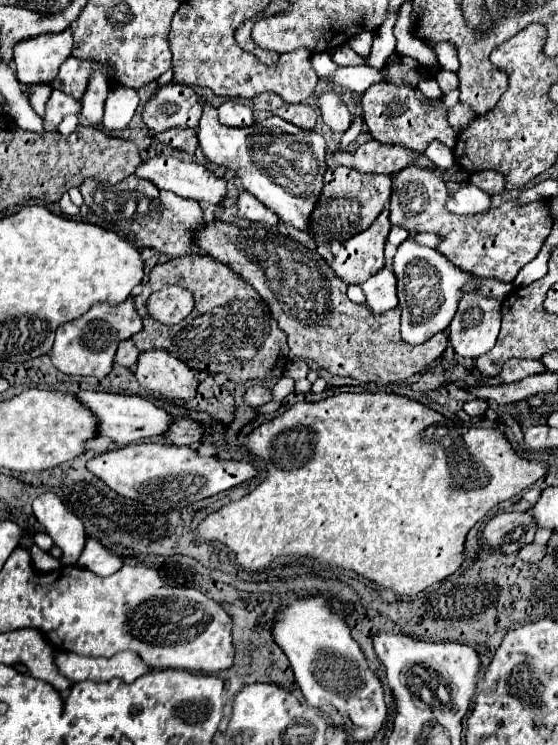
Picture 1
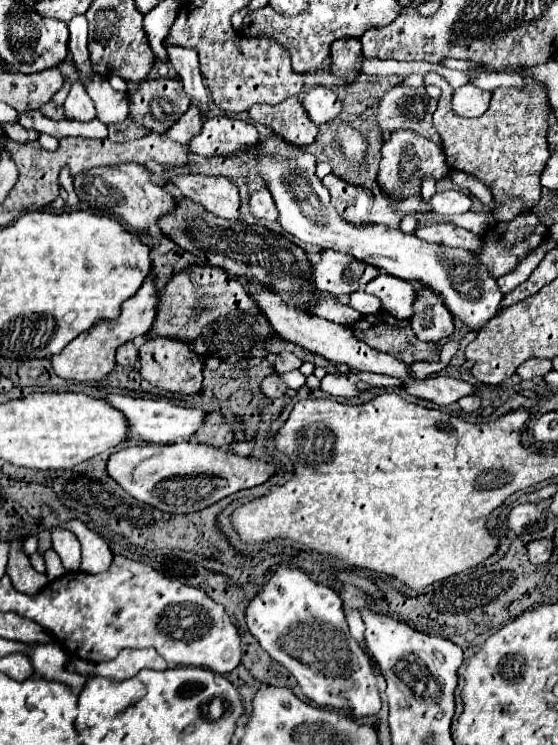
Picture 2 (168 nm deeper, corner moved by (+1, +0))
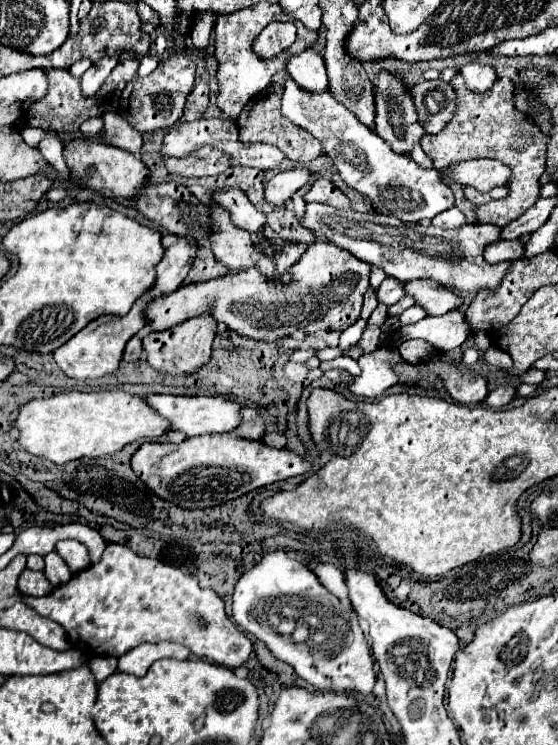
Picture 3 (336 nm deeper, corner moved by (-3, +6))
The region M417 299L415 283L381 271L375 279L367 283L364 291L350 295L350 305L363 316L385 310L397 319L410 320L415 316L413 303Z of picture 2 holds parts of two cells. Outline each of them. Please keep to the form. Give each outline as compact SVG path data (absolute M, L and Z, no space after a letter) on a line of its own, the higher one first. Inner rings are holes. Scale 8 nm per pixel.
M380 272L365 286L365 293L376 295L382 303L382 310L393 317L410 320L415 316L413 303L418 299L415 283Z
M357 291L350 295L350 305L359 313L365 315L372 315L372 313L382 310L382 303L376 295L365 293L365 291Z

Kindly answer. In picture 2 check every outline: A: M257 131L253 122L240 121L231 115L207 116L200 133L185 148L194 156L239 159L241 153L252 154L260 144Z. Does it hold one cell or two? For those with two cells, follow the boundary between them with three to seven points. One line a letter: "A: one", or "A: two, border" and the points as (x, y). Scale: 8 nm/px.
A: one

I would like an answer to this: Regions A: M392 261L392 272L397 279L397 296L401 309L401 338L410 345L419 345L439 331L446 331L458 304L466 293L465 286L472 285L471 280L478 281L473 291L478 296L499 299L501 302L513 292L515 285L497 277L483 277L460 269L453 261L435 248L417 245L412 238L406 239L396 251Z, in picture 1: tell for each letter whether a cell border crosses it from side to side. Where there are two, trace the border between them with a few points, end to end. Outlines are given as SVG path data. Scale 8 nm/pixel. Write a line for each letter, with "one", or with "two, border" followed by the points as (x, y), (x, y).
A: one

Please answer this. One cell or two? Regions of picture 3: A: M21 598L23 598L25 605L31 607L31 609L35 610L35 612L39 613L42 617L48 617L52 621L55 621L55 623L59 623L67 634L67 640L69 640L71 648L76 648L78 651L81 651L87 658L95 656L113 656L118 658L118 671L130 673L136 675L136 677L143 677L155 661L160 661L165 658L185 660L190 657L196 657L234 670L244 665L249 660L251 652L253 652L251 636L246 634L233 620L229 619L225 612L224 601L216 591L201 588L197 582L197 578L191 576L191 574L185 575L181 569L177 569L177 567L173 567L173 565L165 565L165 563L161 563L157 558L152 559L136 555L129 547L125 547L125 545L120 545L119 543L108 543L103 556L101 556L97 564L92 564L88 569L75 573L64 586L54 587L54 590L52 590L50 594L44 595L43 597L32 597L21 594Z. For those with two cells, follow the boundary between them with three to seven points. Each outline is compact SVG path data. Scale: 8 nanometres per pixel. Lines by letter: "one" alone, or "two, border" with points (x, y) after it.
A: two, border (191, 656), (190, 650), (183, 644), (161, 640), (158, 642), (141, 642), (118, 658)

